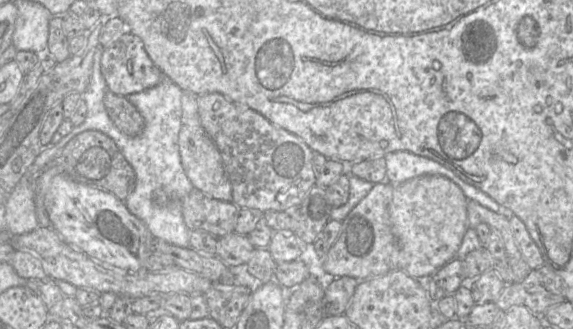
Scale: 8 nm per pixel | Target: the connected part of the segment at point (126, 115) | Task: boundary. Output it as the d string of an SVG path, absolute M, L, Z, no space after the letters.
M107 91L103 101L109 118L122 133L134 137L143 131L142 115L125 96Z

